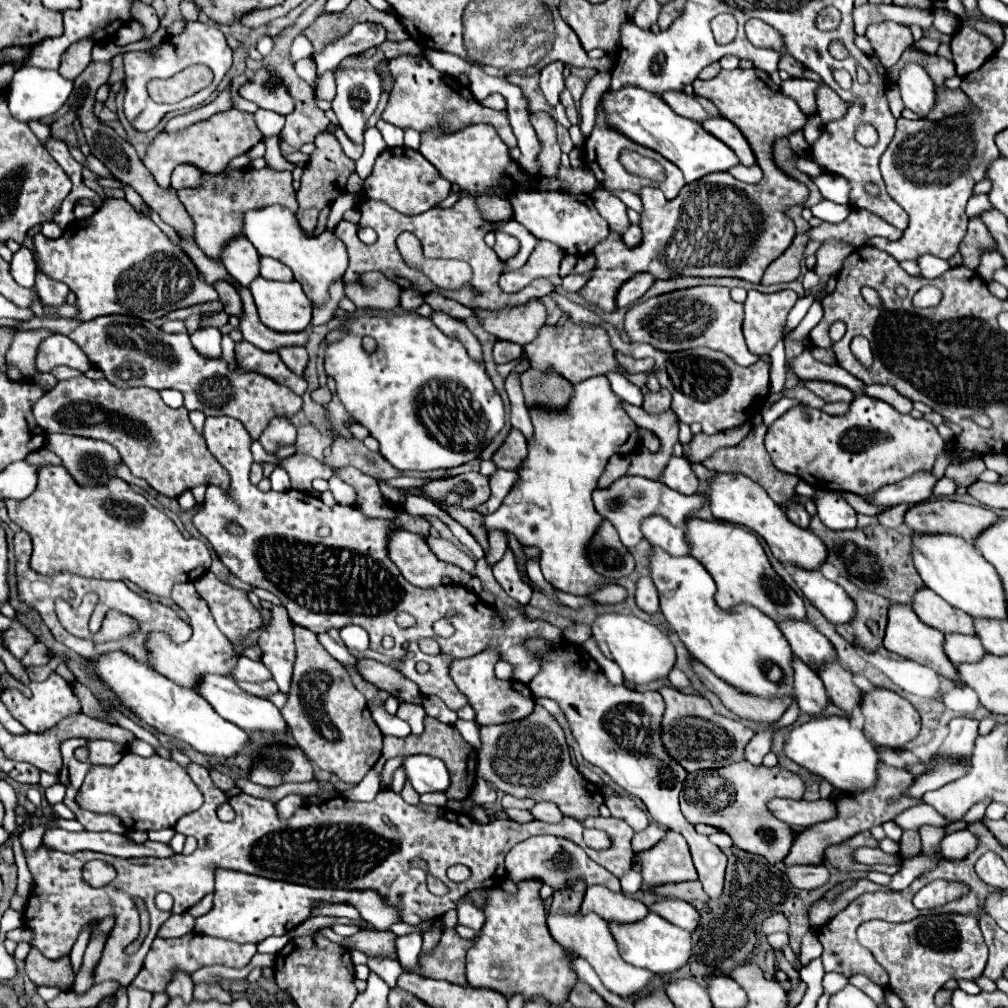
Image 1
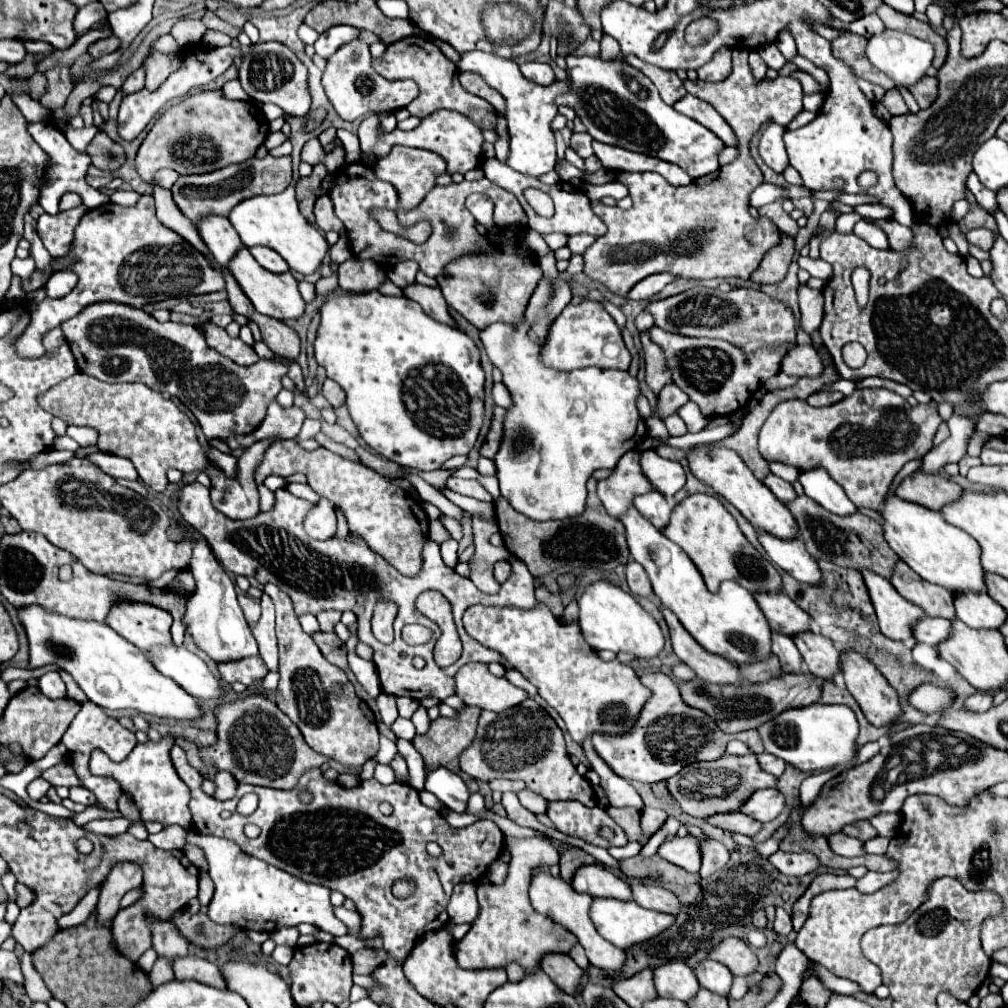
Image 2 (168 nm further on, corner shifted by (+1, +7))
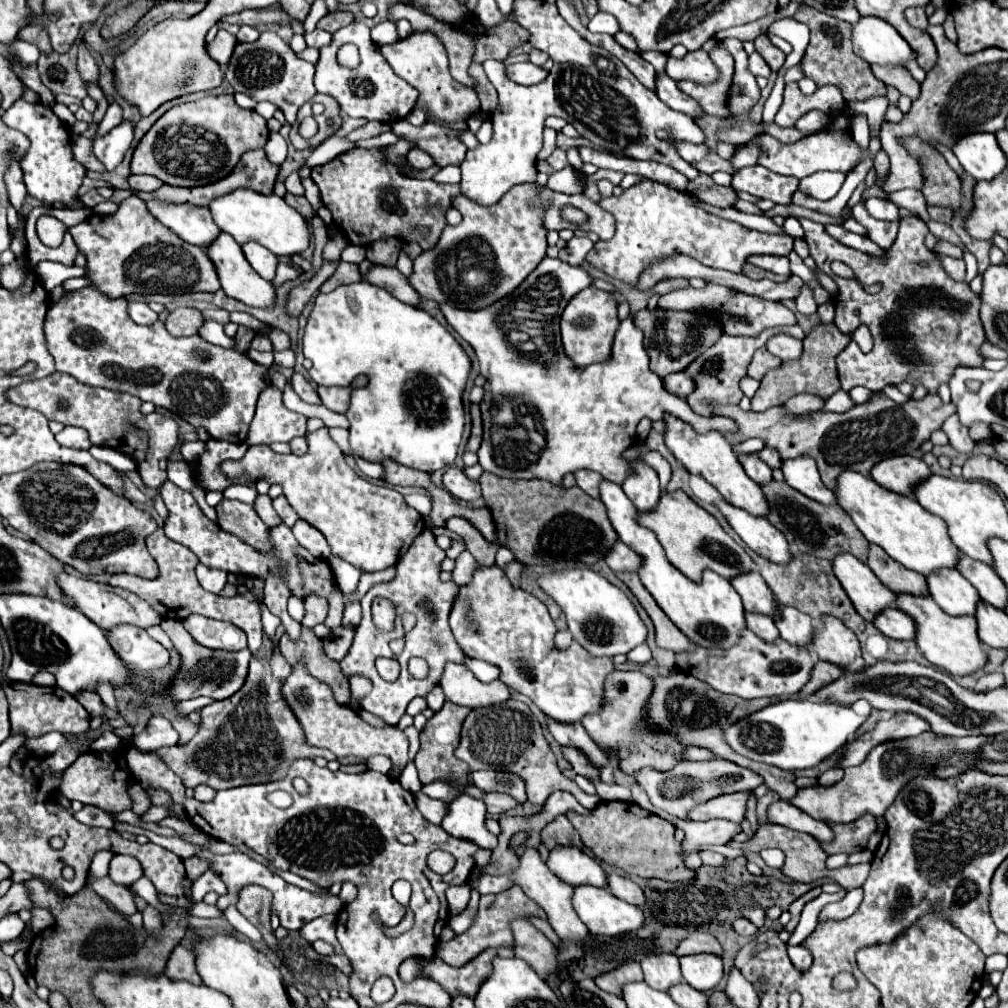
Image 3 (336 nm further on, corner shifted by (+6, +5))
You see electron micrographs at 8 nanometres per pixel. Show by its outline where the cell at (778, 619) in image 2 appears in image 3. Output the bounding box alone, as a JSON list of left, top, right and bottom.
[730,571,778,617]

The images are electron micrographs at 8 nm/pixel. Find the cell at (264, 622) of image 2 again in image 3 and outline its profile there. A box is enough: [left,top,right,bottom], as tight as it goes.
[108,529,262,657]

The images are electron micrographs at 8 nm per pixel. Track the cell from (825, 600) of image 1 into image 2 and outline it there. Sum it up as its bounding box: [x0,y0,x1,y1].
[755,529,821,585]

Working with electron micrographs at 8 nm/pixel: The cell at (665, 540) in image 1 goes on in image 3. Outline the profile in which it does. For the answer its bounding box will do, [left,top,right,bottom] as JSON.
[622,459,662,513]

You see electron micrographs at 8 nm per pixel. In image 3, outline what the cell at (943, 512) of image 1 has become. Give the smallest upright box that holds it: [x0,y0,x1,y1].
[872,455,932,497]

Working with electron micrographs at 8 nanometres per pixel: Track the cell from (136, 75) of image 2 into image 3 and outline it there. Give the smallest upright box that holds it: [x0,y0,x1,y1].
[98,103,122,135]

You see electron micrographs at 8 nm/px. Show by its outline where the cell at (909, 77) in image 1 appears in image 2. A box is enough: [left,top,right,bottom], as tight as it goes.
[865,29,935,89]

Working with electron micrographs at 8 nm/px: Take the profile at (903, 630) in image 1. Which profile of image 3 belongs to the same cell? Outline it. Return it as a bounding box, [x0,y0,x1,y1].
[832,555,896,623]

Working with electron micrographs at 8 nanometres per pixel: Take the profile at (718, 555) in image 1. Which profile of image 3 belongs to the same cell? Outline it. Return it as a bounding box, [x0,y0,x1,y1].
[638,491,754,581]

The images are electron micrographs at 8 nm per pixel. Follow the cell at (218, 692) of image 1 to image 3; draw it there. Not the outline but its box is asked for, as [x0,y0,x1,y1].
[106,625,170,671]

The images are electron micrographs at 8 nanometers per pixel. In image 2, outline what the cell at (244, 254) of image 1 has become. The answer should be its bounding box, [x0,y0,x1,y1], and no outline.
[197,215,243,267]

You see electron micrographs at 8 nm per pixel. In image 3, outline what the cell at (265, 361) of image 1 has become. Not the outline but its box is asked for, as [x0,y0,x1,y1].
[290,373,320,403]

